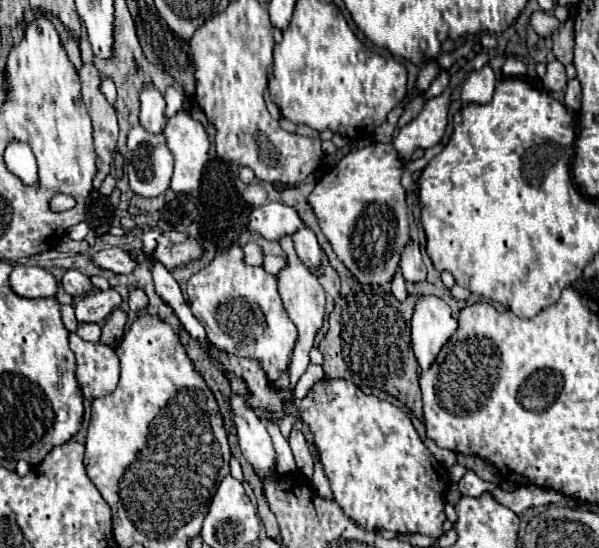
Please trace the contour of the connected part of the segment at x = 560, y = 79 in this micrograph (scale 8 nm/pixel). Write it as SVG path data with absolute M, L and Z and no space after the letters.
M557 60L547 64L547 76L543 78L543 86L551 92L565 90L567 86L567 76L565 76L565 66Z

